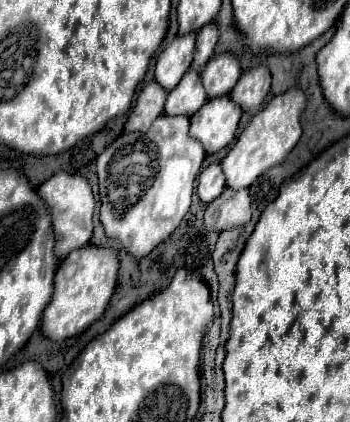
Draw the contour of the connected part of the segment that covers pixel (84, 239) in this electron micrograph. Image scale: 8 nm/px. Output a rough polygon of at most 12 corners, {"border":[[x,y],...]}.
{"border":[[61,171],[39,187],[53,211],[55,255],[93,235],[87,179]]}

